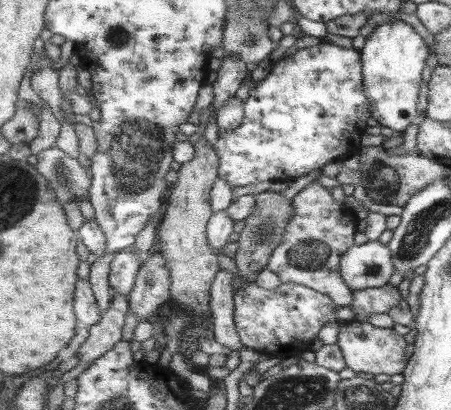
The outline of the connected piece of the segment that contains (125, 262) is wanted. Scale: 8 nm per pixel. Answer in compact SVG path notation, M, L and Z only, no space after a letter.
M128 249L120 250L111 261L110 283L117 293L128 294L134 289L143 264Z

